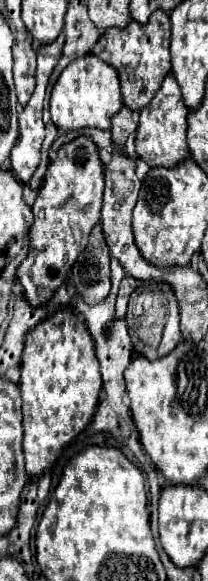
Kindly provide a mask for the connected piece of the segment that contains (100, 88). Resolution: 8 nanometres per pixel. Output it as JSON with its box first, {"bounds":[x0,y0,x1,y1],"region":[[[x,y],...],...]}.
{"bounds":[50,54,124,130],"region":[[[94,54],[76,58],[64,68],[58,82],[54,84],[52,100],[50,100],[52,122],[56,124],[56,128],[62,130],[78,130],[78,128],[112,130],[110,120],[122,108],[124,108],[124,100],[122,100],[120,80],[116,70]]]}

